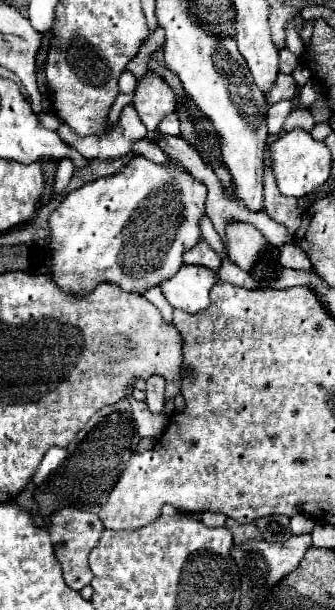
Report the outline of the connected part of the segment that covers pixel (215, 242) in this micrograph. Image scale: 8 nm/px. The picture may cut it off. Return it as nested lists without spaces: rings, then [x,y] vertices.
[[[205,215],[200,221],[201,237],[209,243],[210,247],[220,256],[224,257],[224,246],[222,244],[219,234],[216,232],[211,220]]]

